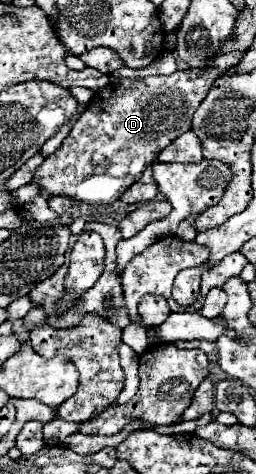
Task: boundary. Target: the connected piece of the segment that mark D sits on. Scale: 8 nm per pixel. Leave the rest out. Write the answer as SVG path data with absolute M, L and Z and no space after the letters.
M224 51L224 55L216 55L216 63L212 63L204 71L176 71L172 75L142 79L112 79L104 89L94 93L92 101L86 105L86 111L78 117L62 145L36 169L32 183L38 185L40 193L44 195L68 195L90 205L106 205L118 201L122 193L144 173L144 169L156 161L156 155L168 143L172 143L172 139L190 129L192 113L206 97L208 87L214 83L220 71L224 71L224 67L232 67L234 61L236 57L232 55L232 51Z

